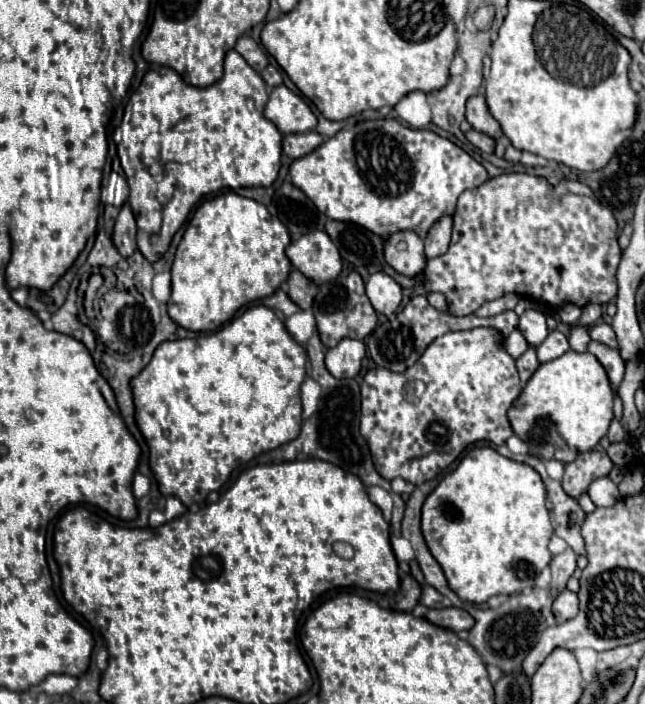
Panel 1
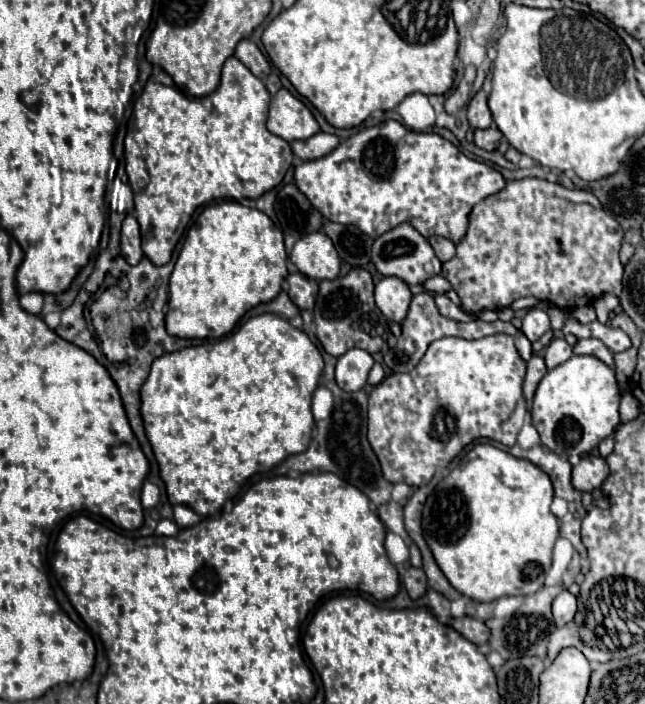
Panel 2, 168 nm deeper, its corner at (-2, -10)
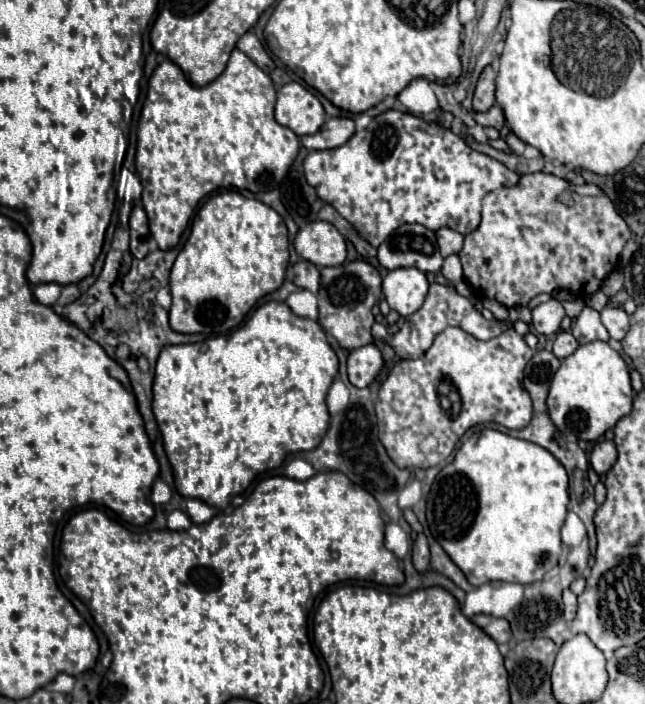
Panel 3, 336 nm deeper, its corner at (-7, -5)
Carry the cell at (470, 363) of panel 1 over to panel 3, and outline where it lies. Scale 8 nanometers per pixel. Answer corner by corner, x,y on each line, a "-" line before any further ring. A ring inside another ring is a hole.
446,328
444,332
440,332
436,338
434,338
434,344
426,350
426,354
418,360
400,360
394,364
394,368
390,370
386,382
380,386
378,390
378,398
376,398
376,416
378,416
378,438
380,442
384,444
388,456
396,462
396,466
400,468
432,468
432,466
438,466
440,462
444,462
456,442
460,440
460,436
470,428
470,426
476,426
476,424
482,424
482,422
498,422
510,430
518,430
518,428
524,428
530,424
532,420
532,400
528,398
528,390
524,390
522,386
522,378
524,378
524,366
528,364
528,360
534,356
534,350
528,348
528,344
524,342
524,338
520,334
516,334
514,328
508,328
506,332
502,332
500,336
492,338
492,340
476,340
472,334
464,332
462,328

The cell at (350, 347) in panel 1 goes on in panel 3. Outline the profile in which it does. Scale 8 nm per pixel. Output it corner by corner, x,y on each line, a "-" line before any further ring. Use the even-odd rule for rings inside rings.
376,344
356,348
348,356
348,378
356,388
366,388
380,372
384,360

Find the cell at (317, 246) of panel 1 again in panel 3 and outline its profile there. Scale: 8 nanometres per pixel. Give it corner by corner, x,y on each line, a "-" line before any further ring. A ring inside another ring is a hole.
314,220
300,228
294,238
294,248
304,260
318,268
340,266
346,260
346,242
342,234
334,224
324,220

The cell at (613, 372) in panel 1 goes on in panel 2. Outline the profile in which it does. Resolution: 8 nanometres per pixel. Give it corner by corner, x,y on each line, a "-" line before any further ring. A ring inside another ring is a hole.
579,339
579,343
573,347
573,353
575,353
575,355
591,355
591,357
597,357
597,359
601,359
605,365
615,367
613,353
611,353
599,339

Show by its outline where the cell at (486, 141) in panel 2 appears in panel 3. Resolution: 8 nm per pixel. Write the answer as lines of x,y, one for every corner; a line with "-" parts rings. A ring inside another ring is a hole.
494,104
490,110
486,112
474,112
474,120
480,124
480,126
494,126
494,128
502,128
504,126
504,114
502,114
502,108
498,104

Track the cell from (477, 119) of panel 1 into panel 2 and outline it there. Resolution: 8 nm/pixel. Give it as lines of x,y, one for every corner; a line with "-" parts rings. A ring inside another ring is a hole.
479,91
479,93
469,101
467,119
469,119
469,125
471,125
473,129
489,129
489,127
493,125
491,111
489,111
489,107
487,107
487,93
485,93
485,91

